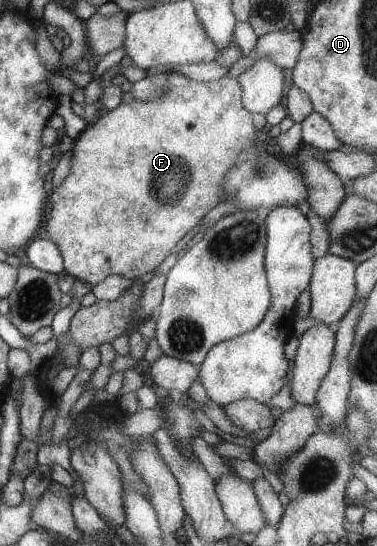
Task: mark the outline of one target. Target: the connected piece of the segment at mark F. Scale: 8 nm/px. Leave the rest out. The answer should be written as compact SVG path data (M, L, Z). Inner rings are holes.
M170 72L171 87L162 99L154 101L134 100L129 104L122 103L117 108L103 115L96 123L86 126L83 133L74 140L72 148L72 167L68 177L51 194L48 199L51 203L50 218L45 225L48 239L54 241L63 253L67 279L81 279L86 283L97 286L114 274L121 275L129 280L140 279L142 275L154 271L166 257L172 253L176 243L184 239L200 222L210 209L224 199L223 182L227 171L239 161L239 155L247 148L251 148L256 139L256 129L252 125L252 117L242 104L242 87L237 78L222 76L214 81L196 81L178 72Z

